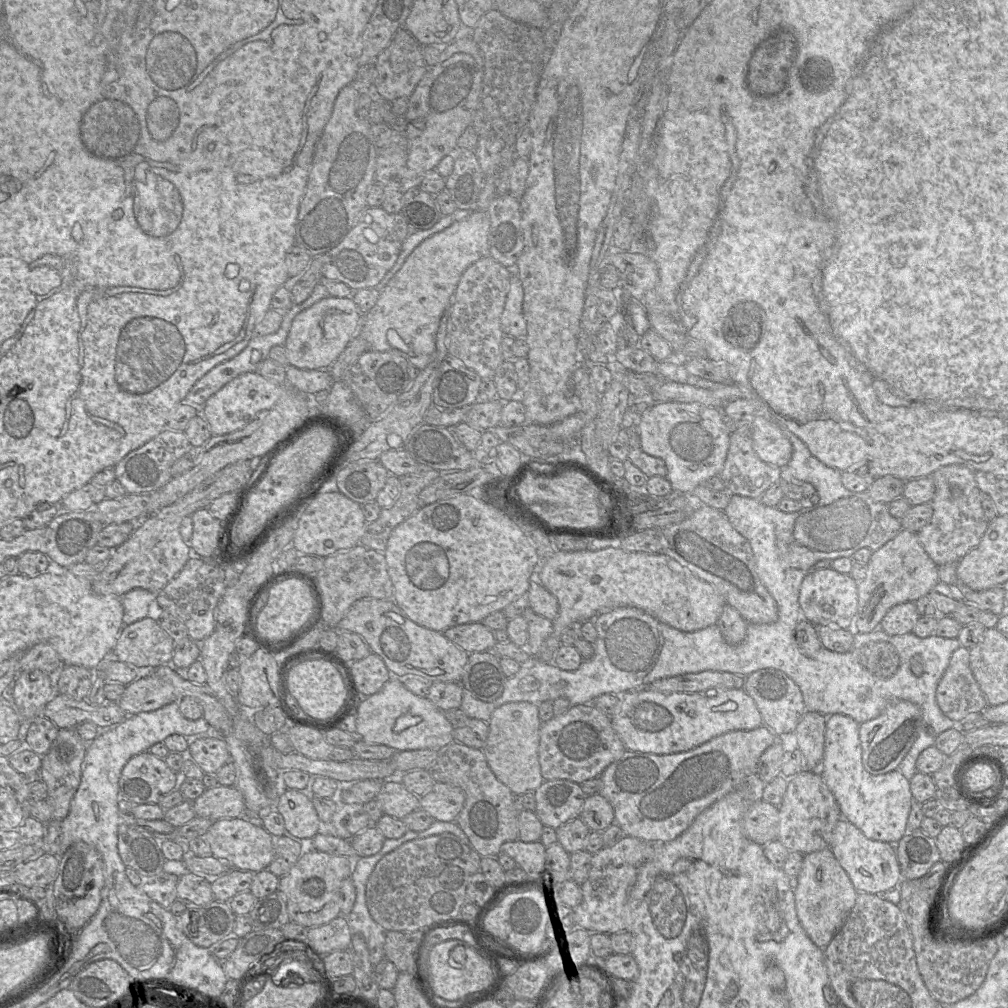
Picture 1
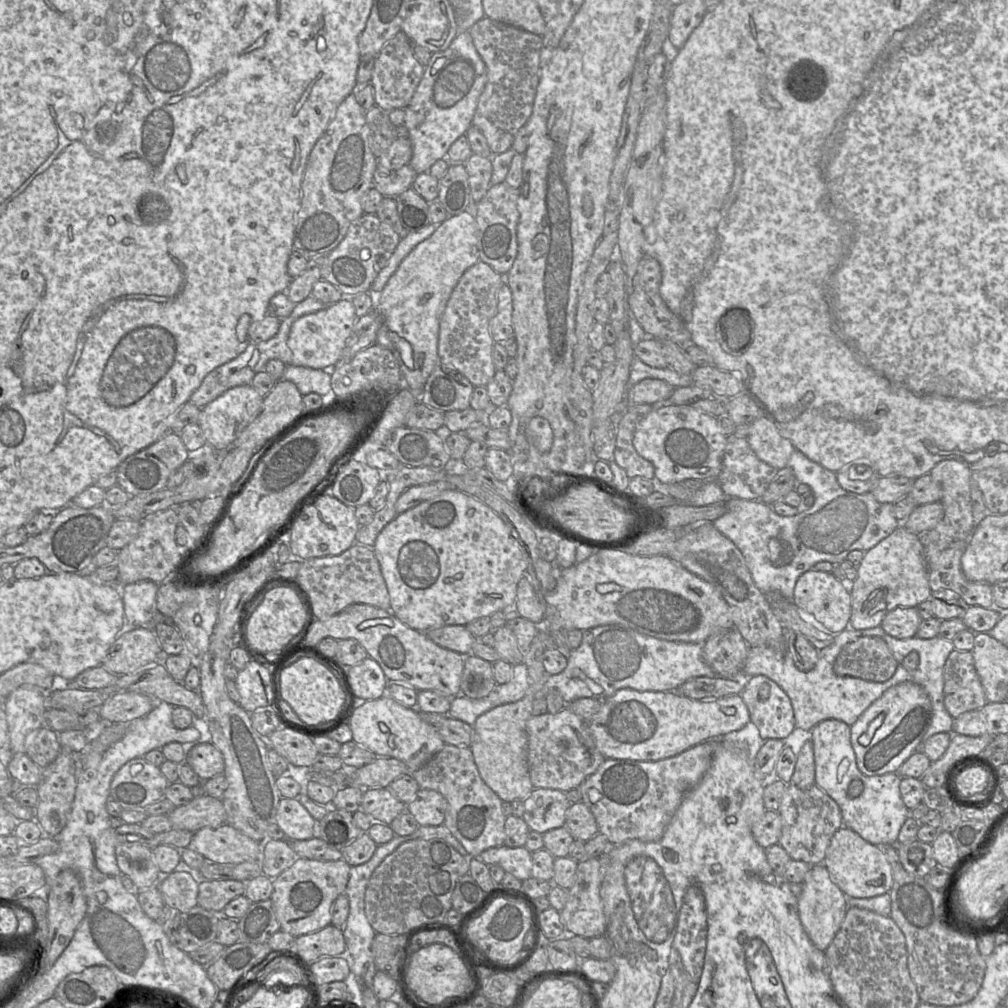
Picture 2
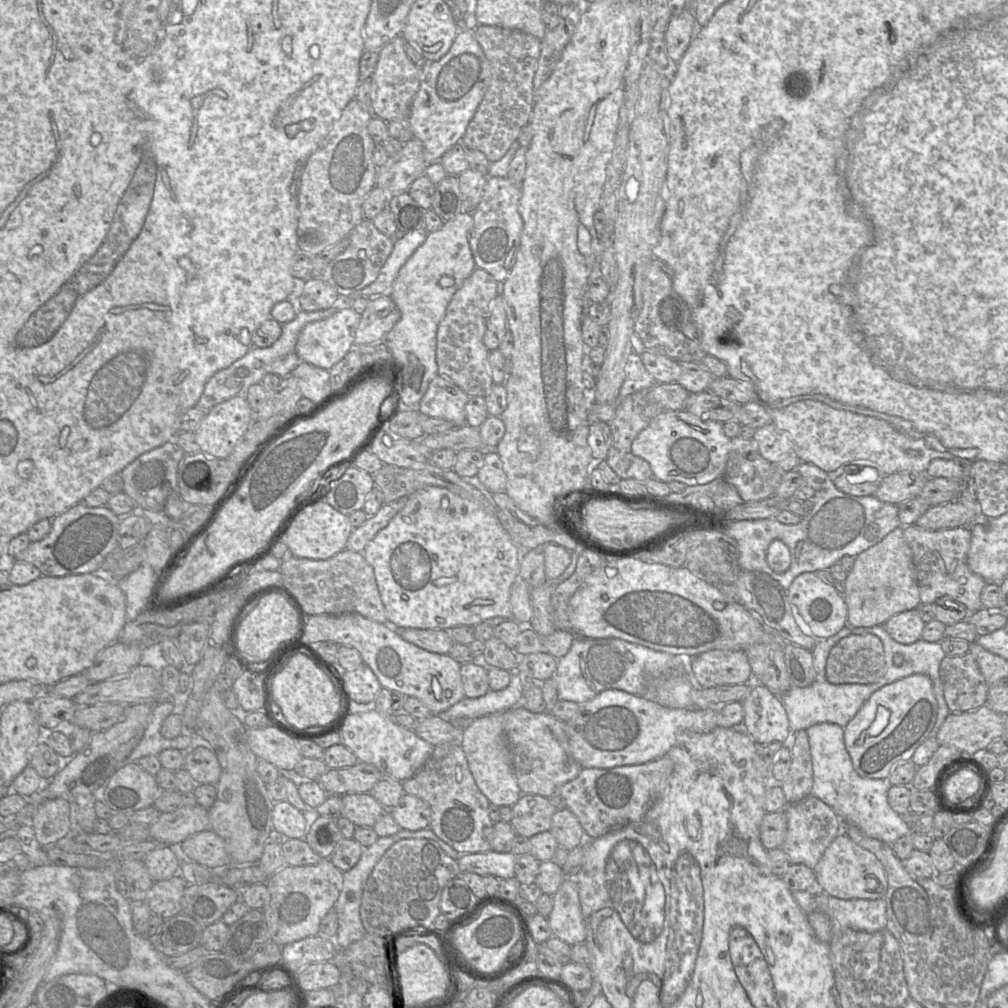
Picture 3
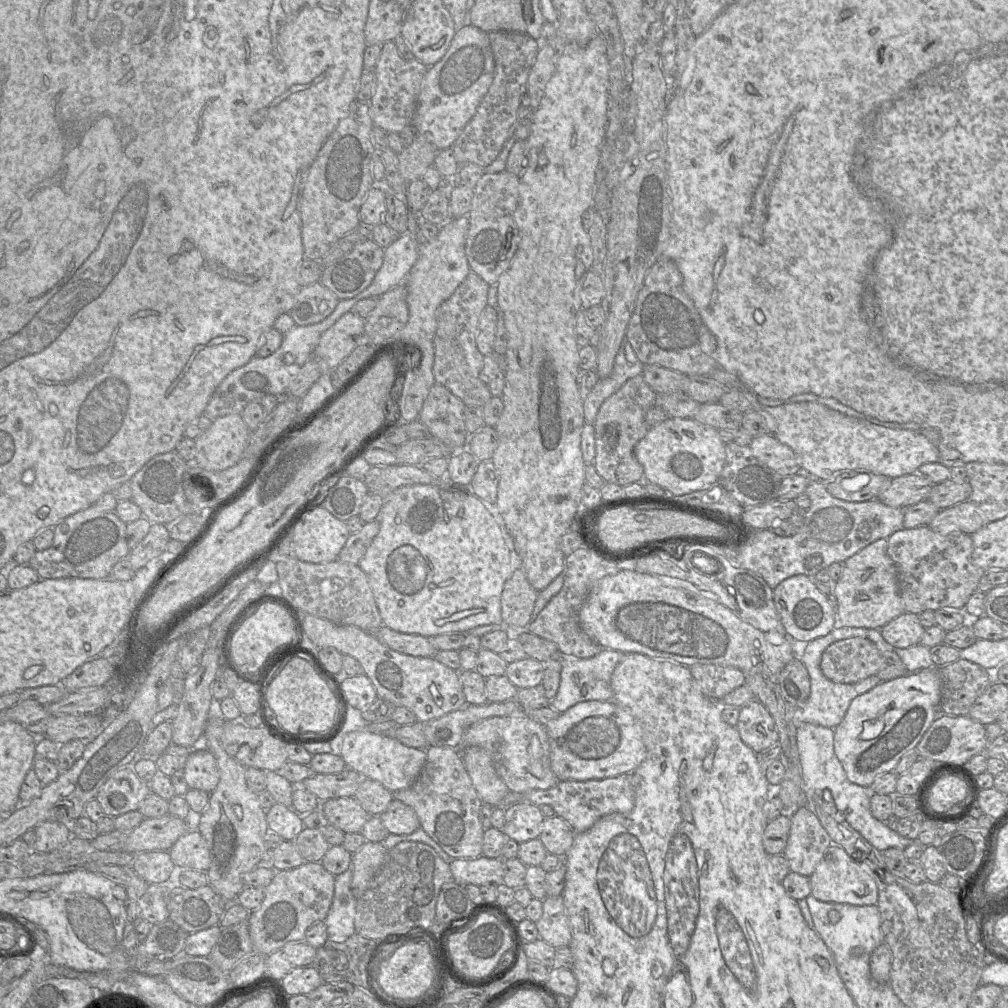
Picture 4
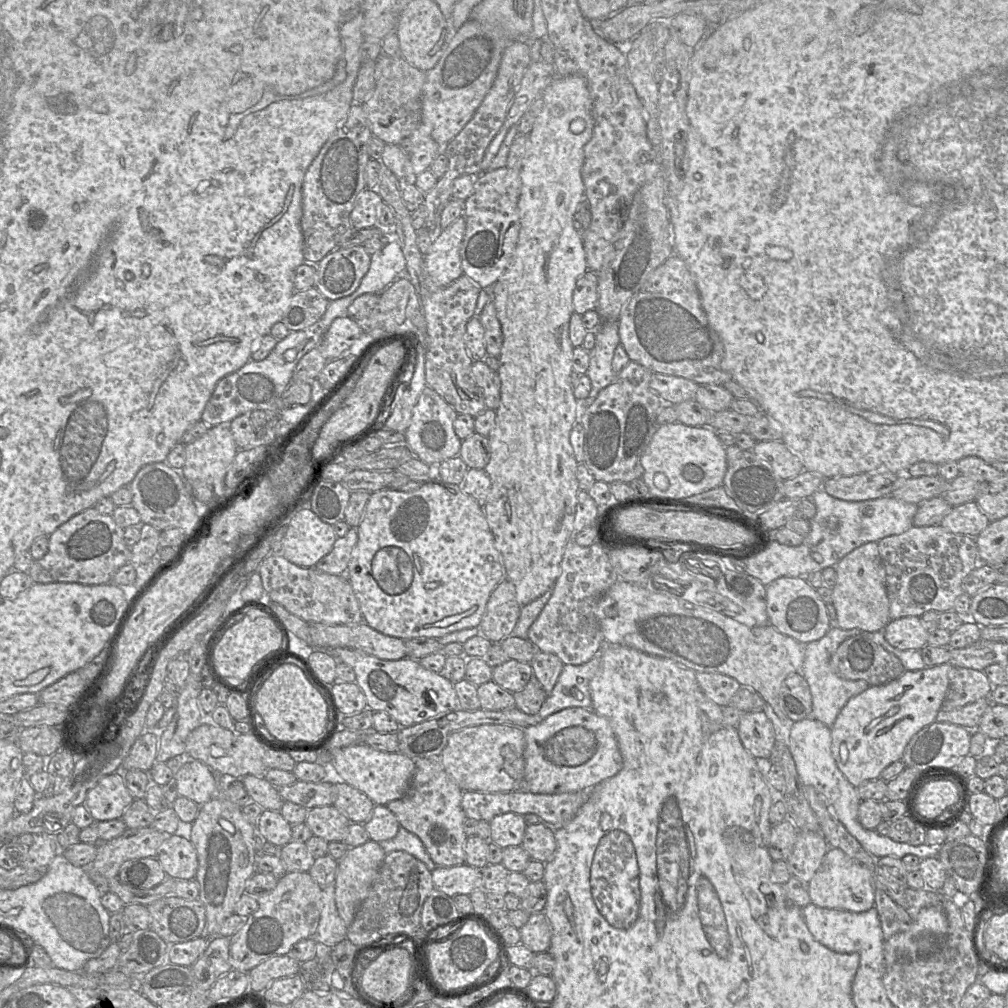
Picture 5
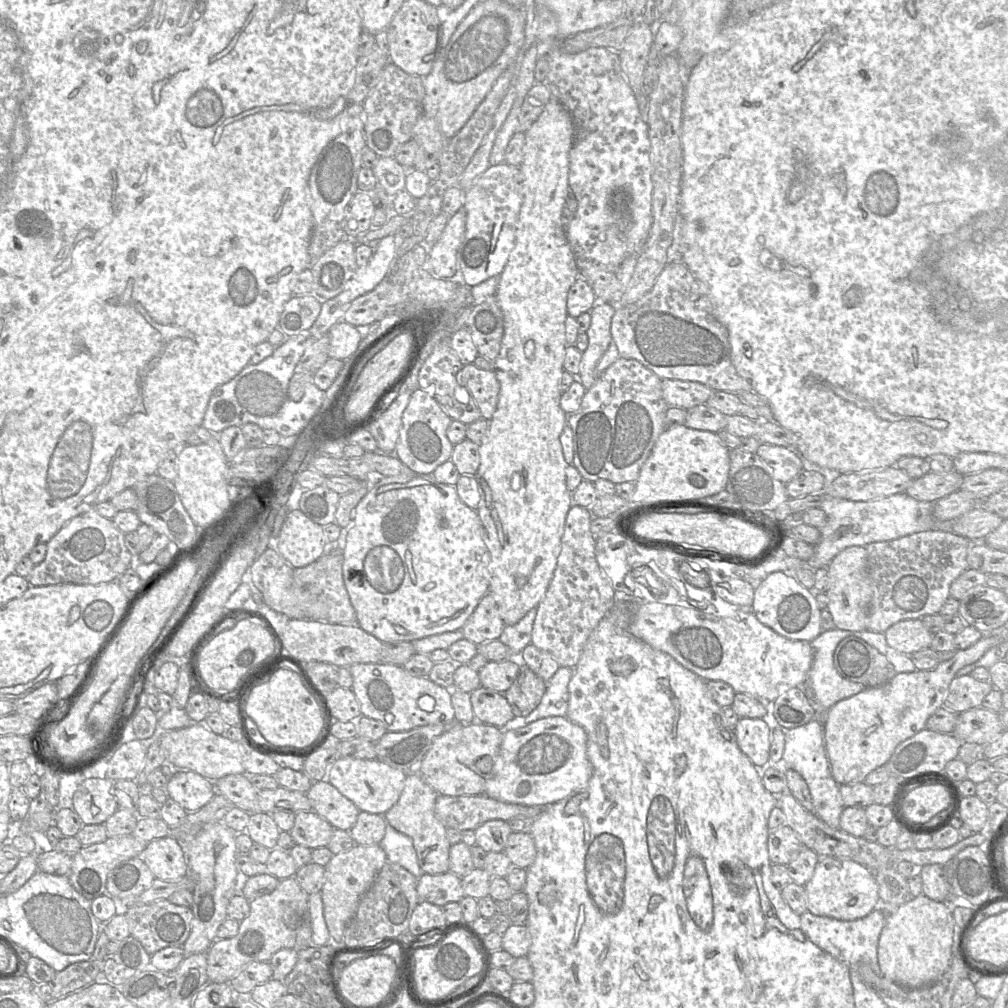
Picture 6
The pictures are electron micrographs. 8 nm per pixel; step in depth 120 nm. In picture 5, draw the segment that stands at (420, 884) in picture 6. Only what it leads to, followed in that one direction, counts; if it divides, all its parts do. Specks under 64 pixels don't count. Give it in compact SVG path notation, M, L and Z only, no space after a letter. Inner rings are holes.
M468 864L451 867L436 867L431 871L434 888L453 897L457 894L470 895L482 888L481 868Z

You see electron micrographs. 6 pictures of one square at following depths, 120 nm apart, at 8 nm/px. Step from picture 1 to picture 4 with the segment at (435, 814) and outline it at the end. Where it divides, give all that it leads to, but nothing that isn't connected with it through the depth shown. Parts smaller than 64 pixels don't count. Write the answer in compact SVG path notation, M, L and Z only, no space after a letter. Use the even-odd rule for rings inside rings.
M393 799L379 817L389 834L407 835L420 828L415 811L398 799Z

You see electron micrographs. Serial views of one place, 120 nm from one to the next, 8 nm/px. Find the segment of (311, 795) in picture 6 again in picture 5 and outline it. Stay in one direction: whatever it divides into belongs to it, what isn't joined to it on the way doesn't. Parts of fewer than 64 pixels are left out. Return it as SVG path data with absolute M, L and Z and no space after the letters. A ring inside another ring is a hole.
M336 780L337 797L334 806L345 815L351 823L365 823L371 817L375 807L373 801L360 790Z

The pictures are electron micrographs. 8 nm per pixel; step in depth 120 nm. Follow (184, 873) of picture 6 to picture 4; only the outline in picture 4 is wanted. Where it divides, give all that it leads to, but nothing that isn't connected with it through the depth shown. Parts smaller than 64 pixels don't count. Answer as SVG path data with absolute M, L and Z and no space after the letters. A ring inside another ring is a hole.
M198 830L186 831L168 852L173 863L181 868L207 872L210 866L209 850Z

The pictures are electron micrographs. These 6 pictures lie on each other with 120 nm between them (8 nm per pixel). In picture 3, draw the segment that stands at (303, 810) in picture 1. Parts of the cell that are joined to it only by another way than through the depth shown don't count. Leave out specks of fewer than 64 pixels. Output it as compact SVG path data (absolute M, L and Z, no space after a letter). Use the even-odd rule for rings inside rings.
M288 801L274 803L272 823L275 830L292 839L304 839L309 828L308 816Z

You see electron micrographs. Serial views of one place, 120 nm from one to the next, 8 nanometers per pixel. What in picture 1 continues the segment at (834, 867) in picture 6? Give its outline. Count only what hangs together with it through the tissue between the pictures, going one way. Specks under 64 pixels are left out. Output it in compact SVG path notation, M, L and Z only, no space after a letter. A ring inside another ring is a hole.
M843 817L832 834L830 848L857 892L877 894L895 888L903 879L895 845L867 838L861 830Z

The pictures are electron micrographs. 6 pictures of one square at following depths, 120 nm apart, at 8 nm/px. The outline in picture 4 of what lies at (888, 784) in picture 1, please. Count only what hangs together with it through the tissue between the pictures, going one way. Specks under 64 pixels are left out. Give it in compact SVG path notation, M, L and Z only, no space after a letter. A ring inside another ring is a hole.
M799 723L796 735L802 766L803 788L807 805L814 812L816 804L824 802L824 790L828 790L835 807L844 815L845 820L878 851L882 852L888 848L905 849L912 844L921 844L917 838L905 838L872 816L870 799L873 794L869 787L857 785L848 779L834 751L834 729L814 723Z

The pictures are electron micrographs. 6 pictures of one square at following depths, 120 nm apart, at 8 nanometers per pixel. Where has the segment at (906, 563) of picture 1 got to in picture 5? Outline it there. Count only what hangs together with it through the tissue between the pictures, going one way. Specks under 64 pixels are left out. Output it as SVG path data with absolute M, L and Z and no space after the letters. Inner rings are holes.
M868 542L844 556L835 566L837 580L832 588L836 624L841 629L864 632L883 631L890 619L890 603L886 590L886 571L877 542Z

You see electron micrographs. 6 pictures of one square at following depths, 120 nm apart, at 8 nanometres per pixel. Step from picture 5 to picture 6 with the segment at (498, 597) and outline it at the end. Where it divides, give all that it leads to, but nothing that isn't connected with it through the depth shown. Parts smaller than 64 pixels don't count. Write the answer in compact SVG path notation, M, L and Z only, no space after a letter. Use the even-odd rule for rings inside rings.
M487 593L461 629L464 639L476 645L497 640L505 624L500 616L498 606L491 594Z

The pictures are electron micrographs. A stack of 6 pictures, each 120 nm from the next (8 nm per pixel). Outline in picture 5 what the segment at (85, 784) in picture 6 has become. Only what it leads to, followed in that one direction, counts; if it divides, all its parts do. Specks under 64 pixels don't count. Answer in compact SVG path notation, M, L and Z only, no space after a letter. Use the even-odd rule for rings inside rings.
M117 771L103 777L91 788L83 804L95 821L106 821L121 818L133 801L125 786L124 773Z

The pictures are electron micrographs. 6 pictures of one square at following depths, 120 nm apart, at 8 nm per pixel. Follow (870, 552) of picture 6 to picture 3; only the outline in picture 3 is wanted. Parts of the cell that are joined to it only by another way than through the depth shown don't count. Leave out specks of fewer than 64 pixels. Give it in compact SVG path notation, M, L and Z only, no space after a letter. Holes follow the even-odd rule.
M917 525L904 526L904 538L913 555L921 604L932 604L942 597L950 597L964 605L970 613L983 608L981 592L987 581L973 573L967 564L967 554L971 543L970 527L957 527L941 530L926 530Z

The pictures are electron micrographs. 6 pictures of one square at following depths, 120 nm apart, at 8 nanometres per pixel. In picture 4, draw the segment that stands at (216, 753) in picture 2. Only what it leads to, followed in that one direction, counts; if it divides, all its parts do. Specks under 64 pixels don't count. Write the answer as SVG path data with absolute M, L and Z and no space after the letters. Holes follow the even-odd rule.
M198 749L183 759L183 774L189 789L211 793L219 782L219 768L208 749Z

